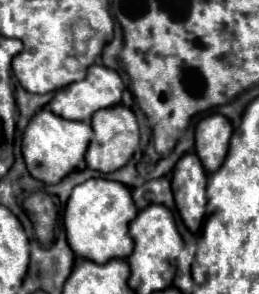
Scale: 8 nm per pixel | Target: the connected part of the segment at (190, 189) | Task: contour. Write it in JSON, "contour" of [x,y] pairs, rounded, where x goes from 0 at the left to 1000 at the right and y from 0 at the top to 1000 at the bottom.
{"contour":[[[749,517],[710,524],[664,585],[664,653],[718,776],[757,796],[795,735],[795,585]]]}

